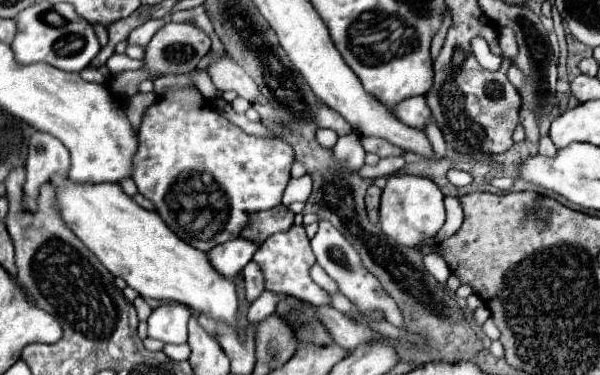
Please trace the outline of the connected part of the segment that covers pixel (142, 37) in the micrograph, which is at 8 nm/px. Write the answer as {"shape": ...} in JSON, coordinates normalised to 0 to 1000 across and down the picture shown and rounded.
{"shape":[[[247,53],[240,59],[237,69],[223,75],[213,96],[213,112],[217,117],[233,117],[233,123],[243,123],[250,112],[250,101],[277,64],[277,53]]]}

